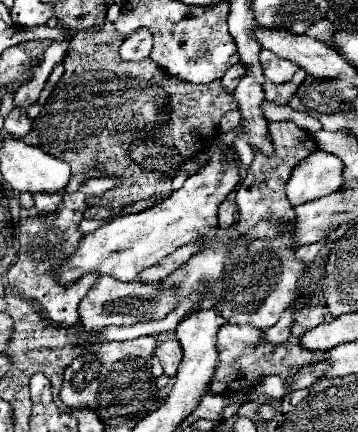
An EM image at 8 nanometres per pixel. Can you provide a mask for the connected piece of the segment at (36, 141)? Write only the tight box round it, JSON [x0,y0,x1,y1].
[23,20,237,192]

